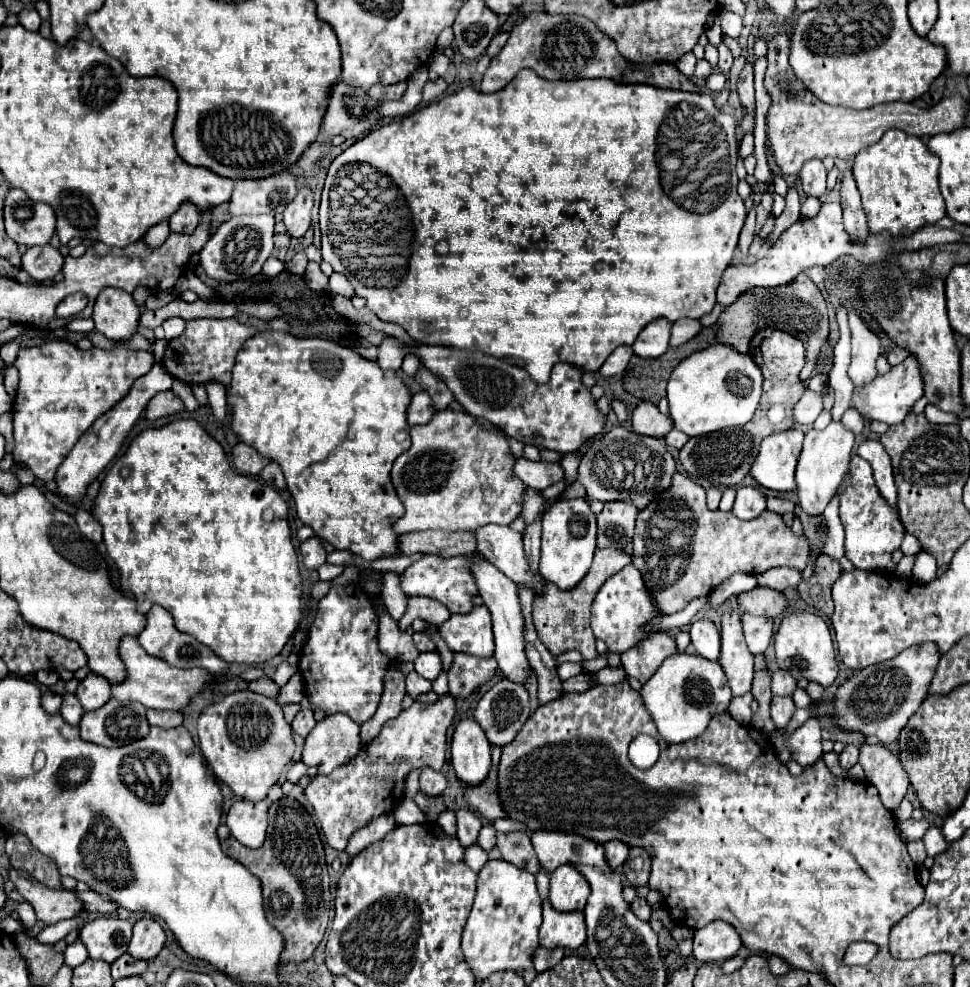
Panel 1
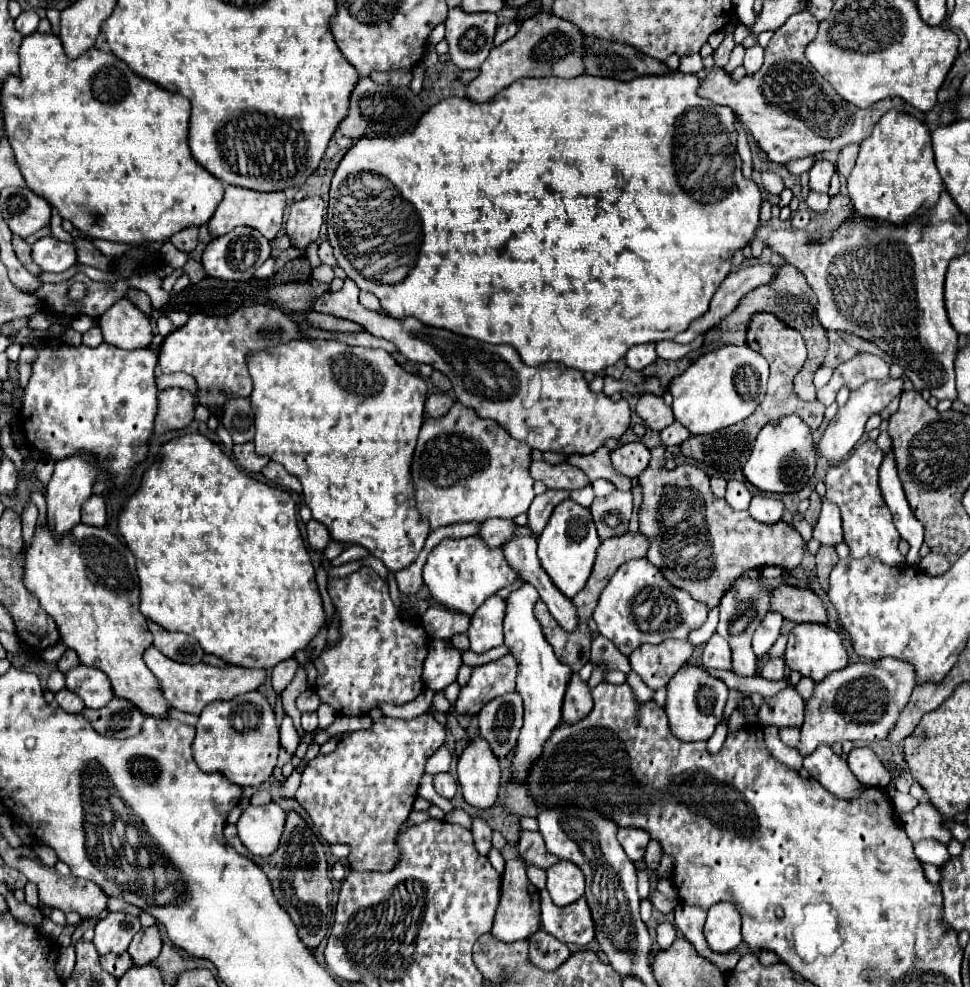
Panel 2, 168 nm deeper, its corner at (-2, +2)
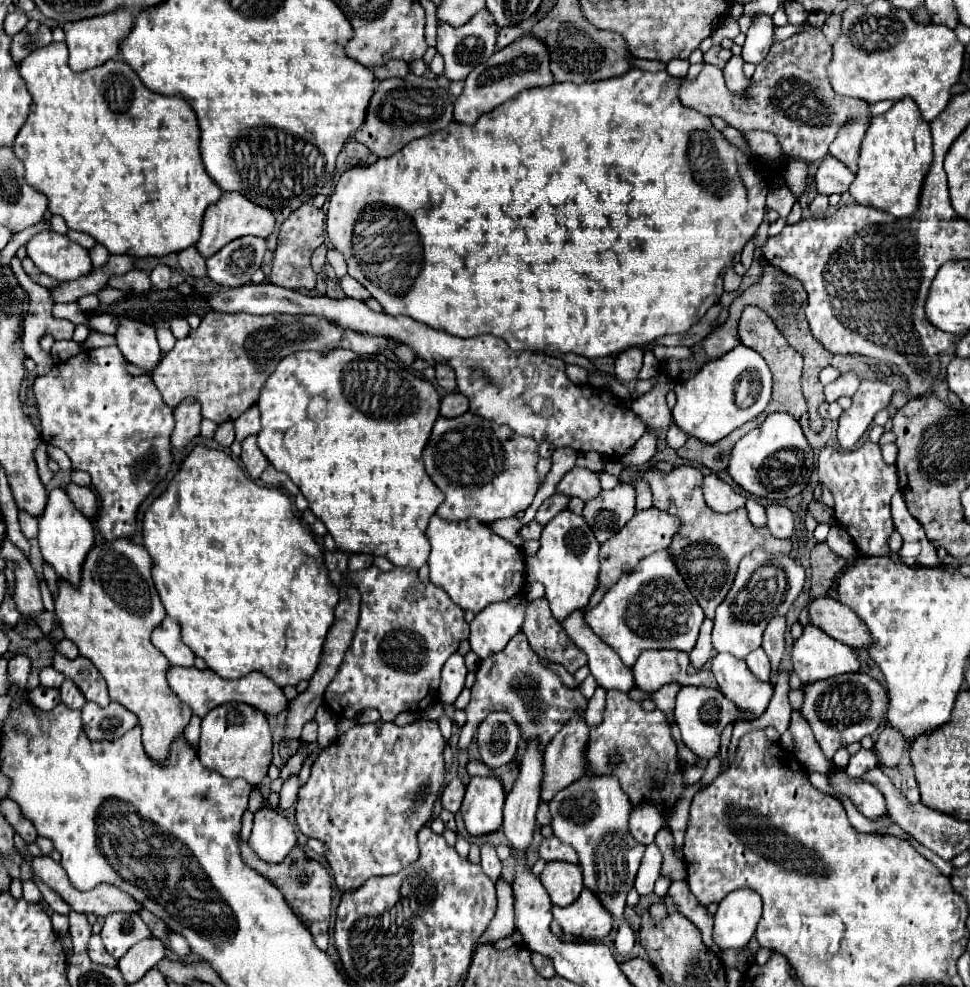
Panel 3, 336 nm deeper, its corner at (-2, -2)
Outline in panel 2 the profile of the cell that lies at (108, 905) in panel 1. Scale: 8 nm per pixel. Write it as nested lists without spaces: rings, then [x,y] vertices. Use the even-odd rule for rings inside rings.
[[[109,897],[109,905],[107,905],[109,911],[123,911],[123,913],[133,913],[133,915],[139,915],[141,909],[139,907],[133,907],[129,903],[125,903],[123,899],[119,897]]]

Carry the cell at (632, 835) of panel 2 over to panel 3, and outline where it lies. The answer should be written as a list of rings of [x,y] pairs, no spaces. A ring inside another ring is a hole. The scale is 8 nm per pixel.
[[[643,803],[641,807],[633,809],[633,815],[629,819],[629,827],[631,827],[631,835],[649,845],[653,843],[657,831],[663,827],[663,815],[661,811],[657,811],[657,807],[653,807],[651,803]]]

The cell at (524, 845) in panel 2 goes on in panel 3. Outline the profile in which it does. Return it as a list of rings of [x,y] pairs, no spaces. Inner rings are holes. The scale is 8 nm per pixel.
[[[557,837],[543,839],[543,843],[539,847],[539,855],[545,861],[569,861],[569,863],[577,863],[575,851],[571,847],[567,847],[567,843],[561,843]]]

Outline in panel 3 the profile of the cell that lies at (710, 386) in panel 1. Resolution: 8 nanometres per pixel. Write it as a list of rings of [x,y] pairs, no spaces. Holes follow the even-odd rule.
[[[739,345],[721,359],[705,363],[689,381],[675,385],[675,393],[677,403],[673,407],[673,421],[687,435],[703,443],[717,443],[743,423],[755,419],[769,405],[771,371],[759,353]]]

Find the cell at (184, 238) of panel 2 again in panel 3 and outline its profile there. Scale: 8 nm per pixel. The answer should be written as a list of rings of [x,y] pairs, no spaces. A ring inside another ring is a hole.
[[[189,247],[189,249],[185,249],[185,251],[179,253],[179,265],[181,265],[181,269],[183,269],[187,275],[191,275],[191,277],[195,277],[195,279],[207,277],[205,259],[197,253],[195,247]]]

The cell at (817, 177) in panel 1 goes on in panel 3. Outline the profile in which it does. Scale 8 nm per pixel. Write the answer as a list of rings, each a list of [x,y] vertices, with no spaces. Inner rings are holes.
[[[827,155],[815,173],[815,187],[823,195],[845,193],[853,179],[855,175],[851,173],[849,167],[845,167],[839,159]]]

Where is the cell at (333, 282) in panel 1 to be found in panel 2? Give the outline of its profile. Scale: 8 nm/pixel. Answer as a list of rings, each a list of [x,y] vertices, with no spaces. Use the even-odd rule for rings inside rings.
[[[345,279],[341,291],[327,291],[315,301],[315,310],[361,323],[371,335],[391,341],[403,357],[415,363],[429,363],[433,369],[445,373],[453,383],[457,401],[461,401],[465,407],[471,407],[479,417],[501,423],[513,439],[527,443],[531,449],[563,455],[587,455],[599,449],[605,439],[619,439],[631,423],[629,403],[615,403],[603,393],[593,393],[581,371],[567,369],[561,363],[543,363],[537,367],[529,367],[521,361],[513,347],[491,345],[471,337],[455,335],[445,329],[427,327],[415,317],[393,319],[385,313],[367,311],[357,301],[357,297],[357,283],[353,283],[353,279]],[[533,377],[541,379],[541,393],[531,407],[525,407],[529,381]]]

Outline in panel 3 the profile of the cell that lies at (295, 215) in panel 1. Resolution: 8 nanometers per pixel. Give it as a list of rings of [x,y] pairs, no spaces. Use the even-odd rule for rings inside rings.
[[[303,203],[297,211],[293,211],[283,225],[279,227],[277,249],[273,253],[273,269],[269,281],[273,285],[281,285],[287,289],[315,289],[317,273],[311,269],[311,253],[325,241],[326,215],[323,209],[317,209],[313,203]]]

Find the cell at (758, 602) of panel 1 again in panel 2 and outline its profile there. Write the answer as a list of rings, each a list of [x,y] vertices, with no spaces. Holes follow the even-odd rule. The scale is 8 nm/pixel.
[[[779,585],[771,591],[771,611],[781,613],[795,623],[827,623],[827,611],[821,599],[811,589]]]

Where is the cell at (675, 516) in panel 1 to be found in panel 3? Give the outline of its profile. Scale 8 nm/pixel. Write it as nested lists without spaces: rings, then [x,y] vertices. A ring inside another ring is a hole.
[[[675,467],[671,473],[663,473],[661,469],[649,469],[647,481],[651,483],[651,489],[653,489],[653,507],[667,511],[683,521],[683,527],[677,533],[677,537],[673,537],[669,551],[689,591],[695,595],[695,599],[699,601],[699,605],[703,607],[709,619],[713,619],[715,609],[723,603],[725,595],[729,593],[739,561],[747,553],[751,553],[753,549],[765,549],[771,555],[791,551],[789,539],[777,539],[765,527],[755,529],[749,523],[745,509],[737,509],[725,515],[711,511],[705,505],[703,491],[701,491],[703,473],[695,467]]]

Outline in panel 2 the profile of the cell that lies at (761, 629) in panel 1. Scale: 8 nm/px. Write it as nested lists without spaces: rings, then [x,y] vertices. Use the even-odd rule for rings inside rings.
[[[779,613],[765,615],[765,619],[761,621],[761,625],[757,627],[755,637],[753,637],[753,651],[757,655],[765,655],[771,649],[771,645],[777,641],[779,631],[781,631],[781,621],[783,621],[783,617]]]

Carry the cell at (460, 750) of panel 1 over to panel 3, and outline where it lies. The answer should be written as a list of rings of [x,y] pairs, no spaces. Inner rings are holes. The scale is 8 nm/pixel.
[[[473,777],[461,805],[461,815],[469,835],[495,833],[503,823],[505,793],[497,777]]]

